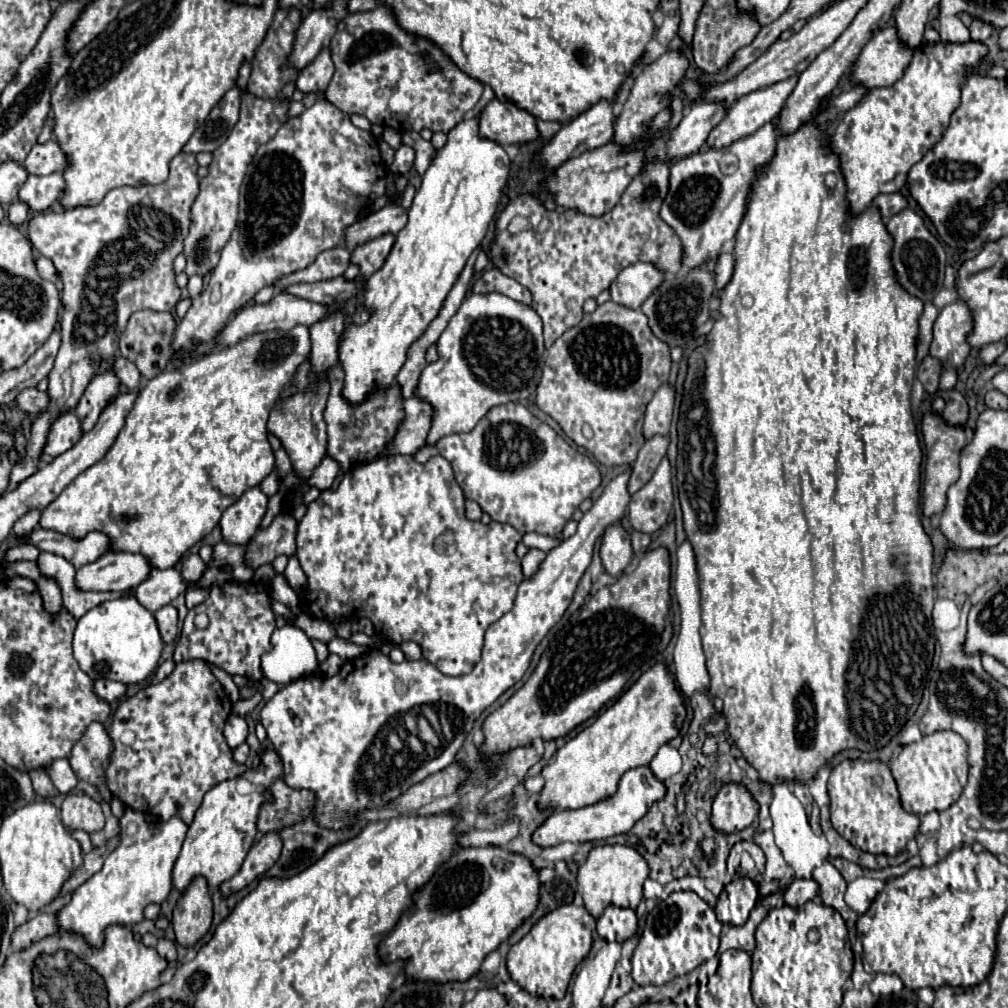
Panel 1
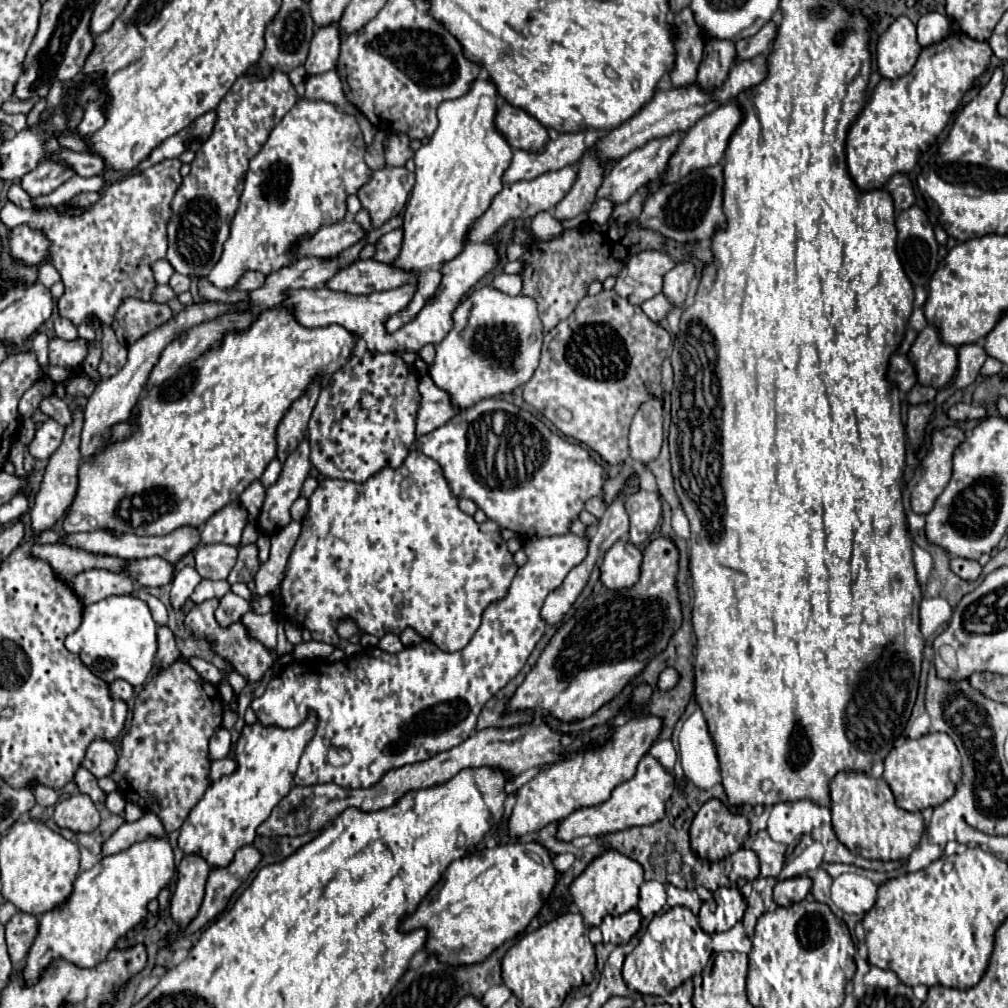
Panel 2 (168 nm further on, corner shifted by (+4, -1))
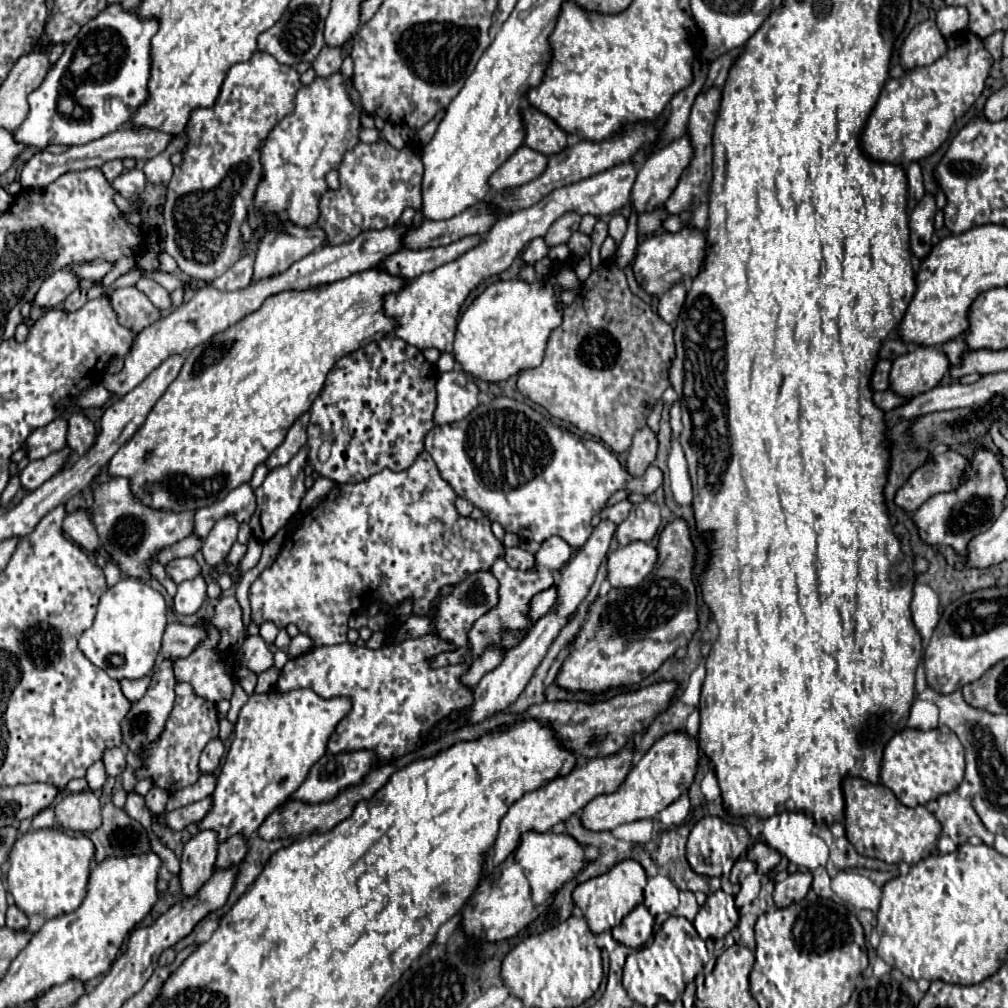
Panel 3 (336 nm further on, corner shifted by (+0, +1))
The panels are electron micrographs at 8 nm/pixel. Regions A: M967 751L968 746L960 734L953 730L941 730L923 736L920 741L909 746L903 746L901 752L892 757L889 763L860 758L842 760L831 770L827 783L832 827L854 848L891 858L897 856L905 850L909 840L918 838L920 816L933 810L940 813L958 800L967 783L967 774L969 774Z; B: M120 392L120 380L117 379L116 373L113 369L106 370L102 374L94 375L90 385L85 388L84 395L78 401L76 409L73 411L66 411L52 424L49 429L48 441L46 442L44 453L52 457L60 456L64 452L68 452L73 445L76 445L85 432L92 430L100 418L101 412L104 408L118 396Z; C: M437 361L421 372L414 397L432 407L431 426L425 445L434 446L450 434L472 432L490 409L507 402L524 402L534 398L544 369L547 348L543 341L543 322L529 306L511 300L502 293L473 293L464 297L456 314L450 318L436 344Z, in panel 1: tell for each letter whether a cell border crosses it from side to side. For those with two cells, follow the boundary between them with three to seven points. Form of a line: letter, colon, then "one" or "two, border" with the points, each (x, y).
A: two, border (889, 763), (889, 770), (895, 781), (901, 805), (907, 811), (916, 813), (919, 816)
B: two, border (73, 410), (73, 413), (80, 421), (80, 429), (84, 433)
C: one

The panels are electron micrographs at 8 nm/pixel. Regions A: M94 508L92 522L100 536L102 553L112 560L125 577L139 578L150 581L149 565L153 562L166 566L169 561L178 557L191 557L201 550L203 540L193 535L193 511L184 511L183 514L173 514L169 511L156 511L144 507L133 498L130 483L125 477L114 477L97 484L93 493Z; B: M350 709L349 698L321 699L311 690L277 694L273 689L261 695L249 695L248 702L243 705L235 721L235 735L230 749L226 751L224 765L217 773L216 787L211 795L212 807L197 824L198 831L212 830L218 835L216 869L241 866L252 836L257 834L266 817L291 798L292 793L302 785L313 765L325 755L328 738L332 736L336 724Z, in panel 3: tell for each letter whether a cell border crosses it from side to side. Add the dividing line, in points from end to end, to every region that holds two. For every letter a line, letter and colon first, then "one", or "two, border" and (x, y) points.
A: two, border (192, 534), (158, 550), (152, 556), (153, 561)
B: two, border (248, 841), (240, 834), (234, 834), (219, 844)

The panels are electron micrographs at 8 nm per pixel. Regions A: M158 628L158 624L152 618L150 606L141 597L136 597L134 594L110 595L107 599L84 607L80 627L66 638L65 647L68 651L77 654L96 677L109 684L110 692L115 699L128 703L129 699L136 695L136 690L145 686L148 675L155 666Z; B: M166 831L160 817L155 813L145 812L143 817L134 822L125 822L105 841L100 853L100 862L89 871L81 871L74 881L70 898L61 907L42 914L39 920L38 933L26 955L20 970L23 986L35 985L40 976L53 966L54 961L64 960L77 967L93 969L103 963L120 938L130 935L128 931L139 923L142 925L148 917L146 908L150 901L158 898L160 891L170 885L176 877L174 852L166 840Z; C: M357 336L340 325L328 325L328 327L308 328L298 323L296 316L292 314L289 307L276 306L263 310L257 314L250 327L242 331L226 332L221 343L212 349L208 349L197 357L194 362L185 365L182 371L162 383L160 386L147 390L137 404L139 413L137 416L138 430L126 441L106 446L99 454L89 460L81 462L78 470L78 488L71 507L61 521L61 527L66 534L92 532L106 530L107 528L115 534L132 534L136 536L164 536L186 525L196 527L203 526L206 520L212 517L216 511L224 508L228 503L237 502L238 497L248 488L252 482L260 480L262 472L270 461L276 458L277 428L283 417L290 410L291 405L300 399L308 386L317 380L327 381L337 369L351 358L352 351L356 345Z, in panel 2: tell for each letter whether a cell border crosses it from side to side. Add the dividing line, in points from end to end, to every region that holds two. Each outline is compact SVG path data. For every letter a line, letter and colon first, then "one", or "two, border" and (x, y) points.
A: two, border (108, 683), (122, 678), (136, 689)
B: two, border (165, 838), (145, 838), (117, 852), (106, 854), (100, 859)
C: one

